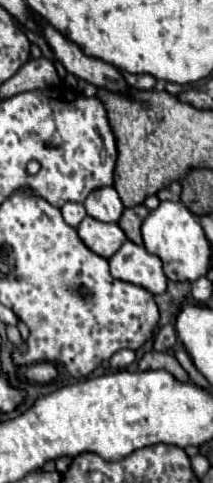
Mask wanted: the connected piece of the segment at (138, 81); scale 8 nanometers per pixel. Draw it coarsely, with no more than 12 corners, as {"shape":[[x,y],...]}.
{"shape":[[123,73],[133,89],[151,89],[157,81],[151,75]]}

